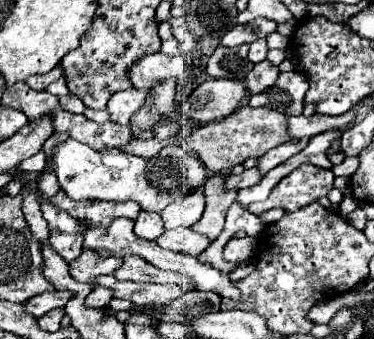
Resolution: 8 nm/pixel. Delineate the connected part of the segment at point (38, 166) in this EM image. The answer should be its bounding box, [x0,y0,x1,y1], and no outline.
[21,150,45,172]

